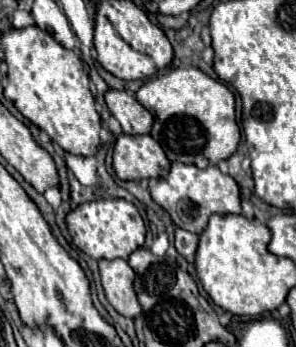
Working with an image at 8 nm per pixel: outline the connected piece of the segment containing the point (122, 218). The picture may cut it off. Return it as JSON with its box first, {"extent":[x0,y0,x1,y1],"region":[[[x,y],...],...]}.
{"extent":[65,198,145,260],"region":[[[101,198],[101,200],[79,204],[75,210],[71,210],[65,216],[65,222],[73,244],[95,260],[101,258],[127,260],[129,254],[141,248],[145,242],[145,224],[139,210],[135,208],[135,204],[121,198]]]}

